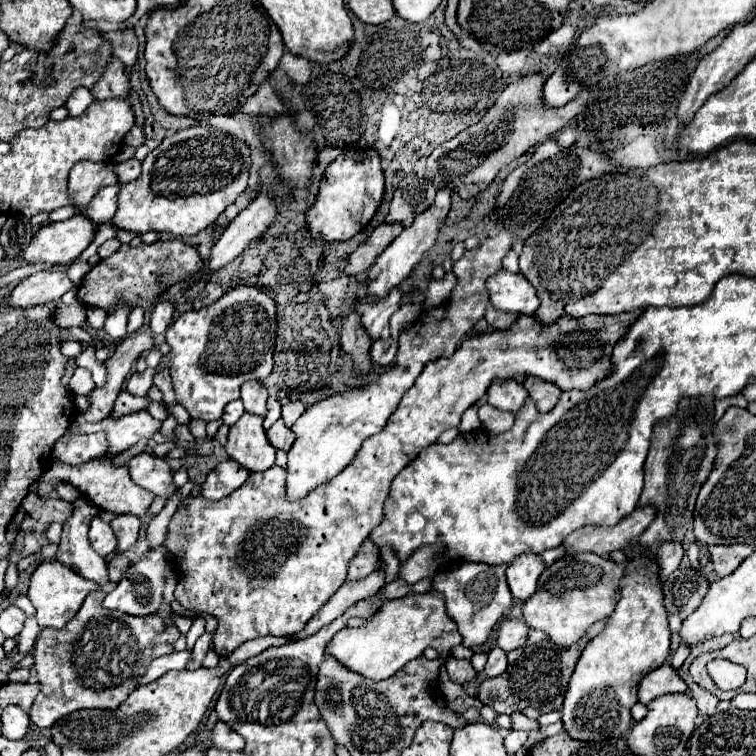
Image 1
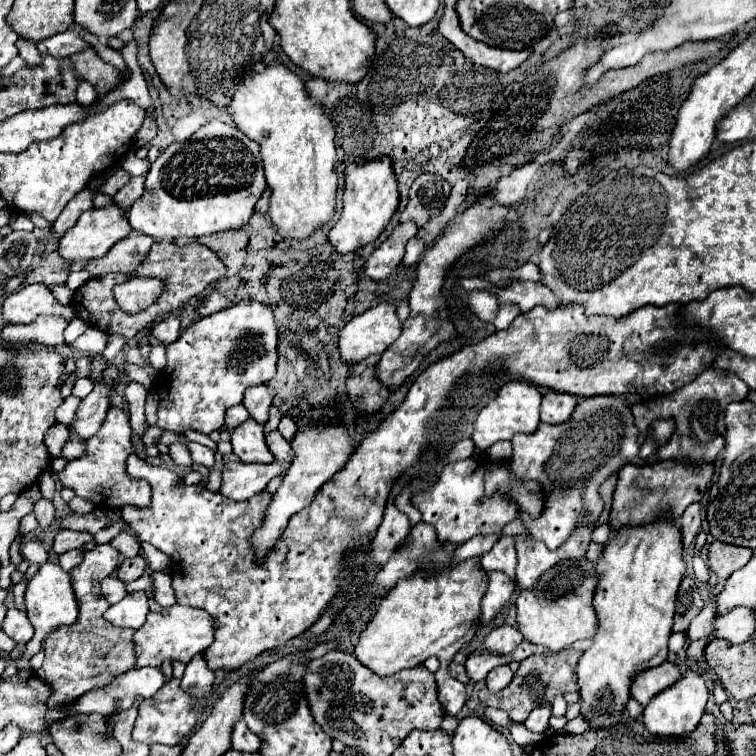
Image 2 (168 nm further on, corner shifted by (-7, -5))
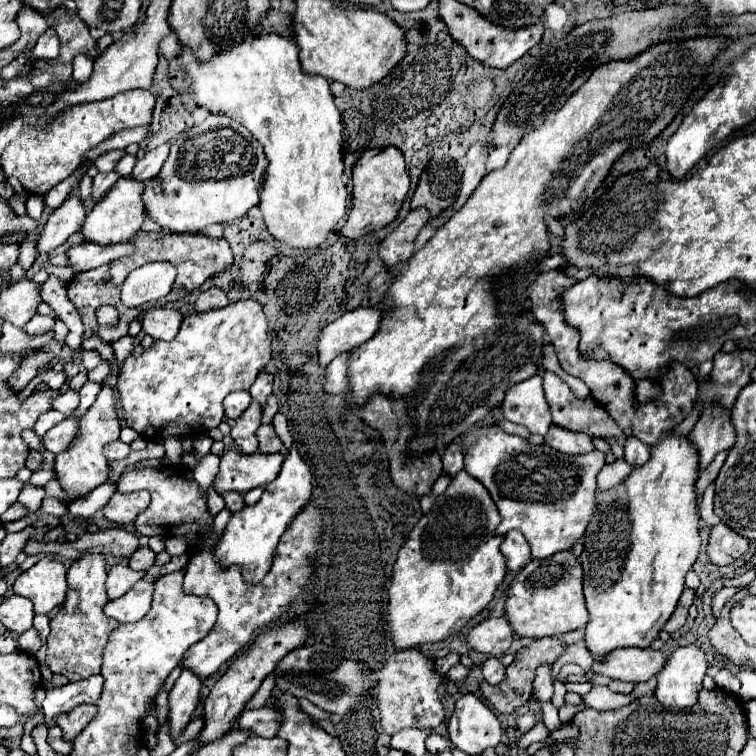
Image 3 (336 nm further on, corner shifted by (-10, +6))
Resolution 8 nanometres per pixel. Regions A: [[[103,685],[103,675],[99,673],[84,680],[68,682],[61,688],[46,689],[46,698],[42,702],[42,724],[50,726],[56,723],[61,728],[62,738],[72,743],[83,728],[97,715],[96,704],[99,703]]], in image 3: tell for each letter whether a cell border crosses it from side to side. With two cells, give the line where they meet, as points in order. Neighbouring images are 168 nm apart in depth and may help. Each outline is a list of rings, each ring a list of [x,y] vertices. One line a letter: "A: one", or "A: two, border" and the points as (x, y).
A: two, border (95, 705), (80, 703), (61, 714), (56, 719), (56, 722)

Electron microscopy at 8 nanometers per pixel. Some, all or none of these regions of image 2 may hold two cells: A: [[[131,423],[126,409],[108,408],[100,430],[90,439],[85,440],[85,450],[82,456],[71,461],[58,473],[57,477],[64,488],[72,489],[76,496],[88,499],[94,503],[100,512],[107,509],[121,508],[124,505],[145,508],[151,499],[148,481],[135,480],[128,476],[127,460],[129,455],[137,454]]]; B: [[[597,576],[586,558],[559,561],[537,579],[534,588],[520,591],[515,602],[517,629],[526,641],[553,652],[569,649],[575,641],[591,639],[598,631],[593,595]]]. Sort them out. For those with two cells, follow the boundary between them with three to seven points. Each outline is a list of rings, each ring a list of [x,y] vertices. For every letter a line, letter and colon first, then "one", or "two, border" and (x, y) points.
A: one
B: one

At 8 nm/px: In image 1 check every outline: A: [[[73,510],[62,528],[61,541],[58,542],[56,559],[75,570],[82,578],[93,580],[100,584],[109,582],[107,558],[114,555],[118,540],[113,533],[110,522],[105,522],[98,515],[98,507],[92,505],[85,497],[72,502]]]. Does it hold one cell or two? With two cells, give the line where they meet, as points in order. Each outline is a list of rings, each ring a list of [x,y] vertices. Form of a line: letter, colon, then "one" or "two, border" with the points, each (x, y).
A: two, border (98, 515), (89, 523), (88, 539), (92, 547), (106, 558)

